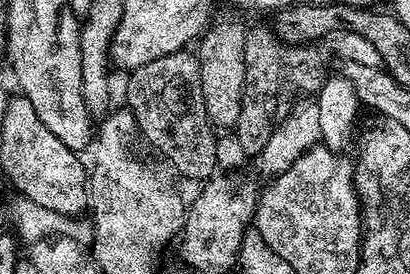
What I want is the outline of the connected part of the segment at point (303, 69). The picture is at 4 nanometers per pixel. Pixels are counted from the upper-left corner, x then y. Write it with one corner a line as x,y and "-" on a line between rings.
269,26
250,27
245,32
243,63
246,65
242,112
234,134
249,157
258,157
266,147
278,121
278,109
297,98
300,91
319,94
328,76
326,61
317,44
284,43

